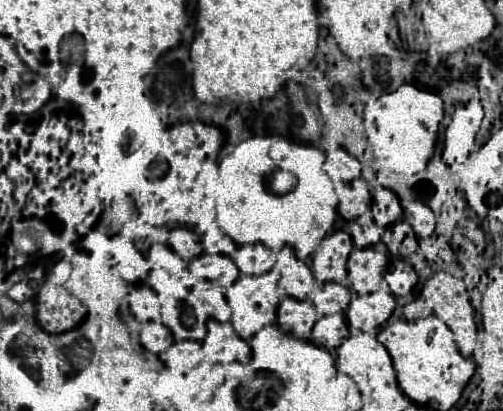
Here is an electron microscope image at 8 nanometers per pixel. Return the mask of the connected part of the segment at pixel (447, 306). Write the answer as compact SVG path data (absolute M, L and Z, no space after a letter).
M437 273L425 283L421 299L415 301L415 319L427 313L441 317L459 335L459 349L467 351L473 337L471 307L467 301L461 307L459 297L465 297L463 281L449 273Z

